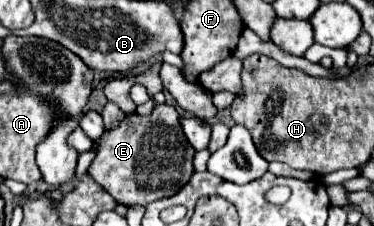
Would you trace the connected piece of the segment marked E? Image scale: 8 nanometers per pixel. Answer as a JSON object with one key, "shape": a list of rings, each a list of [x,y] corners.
{"shape":[[[158,105],[152,115],[128,115],[116,129],[96,141],[96,157],[88,175],[108,191],[120,205],[148,205],[156,199],[176,195],[194,173],[194,147],[190,147],[178,113],[170,105]]]}

